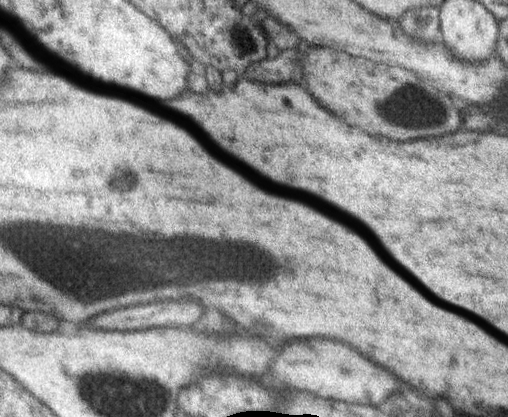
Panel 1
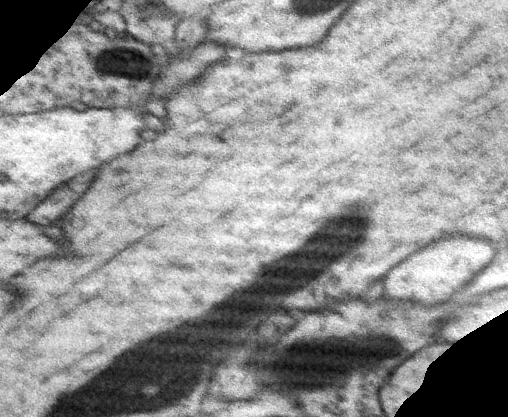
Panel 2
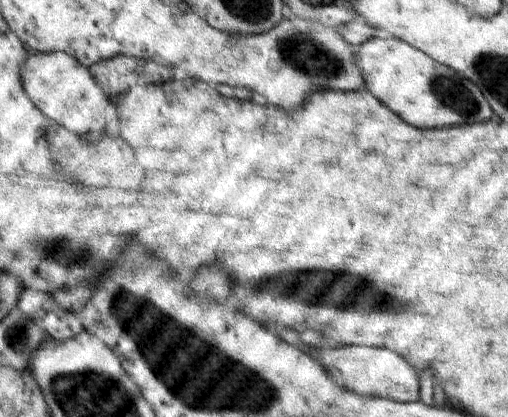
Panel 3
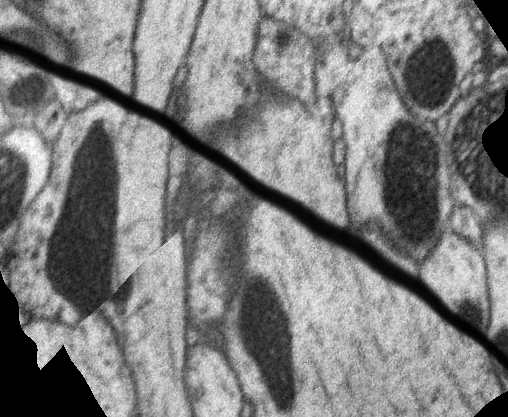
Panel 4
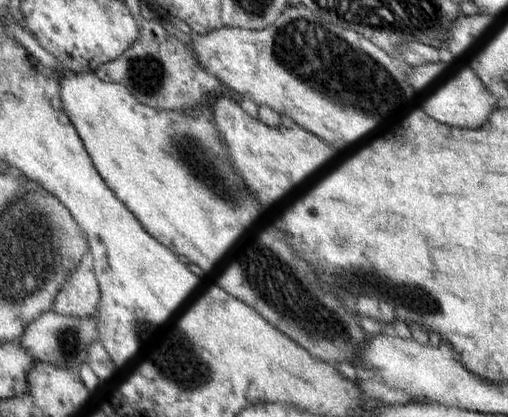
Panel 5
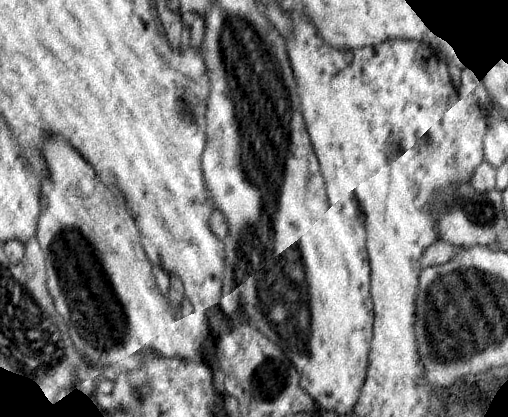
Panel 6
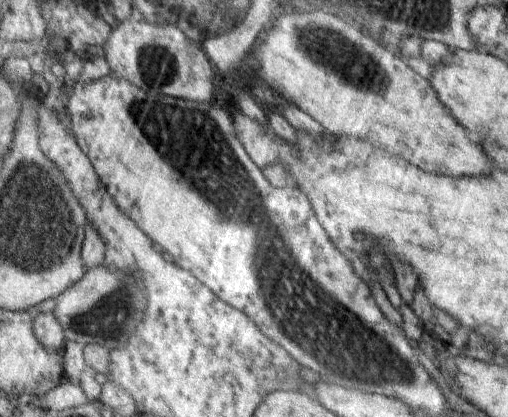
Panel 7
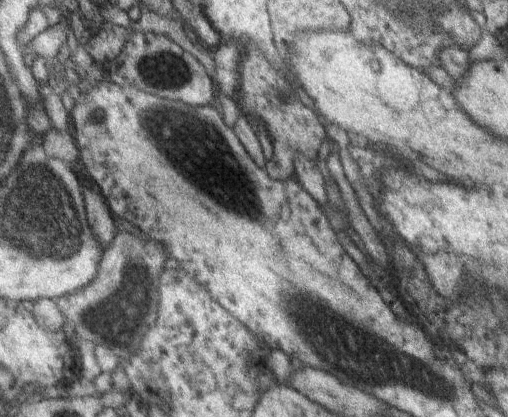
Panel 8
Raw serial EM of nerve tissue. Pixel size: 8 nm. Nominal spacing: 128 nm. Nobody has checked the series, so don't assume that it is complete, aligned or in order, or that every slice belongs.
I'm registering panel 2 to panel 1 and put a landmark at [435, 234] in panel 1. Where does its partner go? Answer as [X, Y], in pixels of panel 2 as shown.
[405, 92]

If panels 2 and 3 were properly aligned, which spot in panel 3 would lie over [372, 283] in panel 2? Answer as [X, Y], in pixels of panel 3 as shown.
[293, 343]

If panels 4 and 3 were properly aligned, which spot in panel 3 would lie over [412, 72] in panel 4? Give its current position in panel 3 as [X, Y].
[230, 2]

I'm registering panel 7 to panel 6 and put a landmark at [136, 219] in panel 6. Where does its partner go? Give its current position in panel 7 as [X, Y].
[339, 145]

